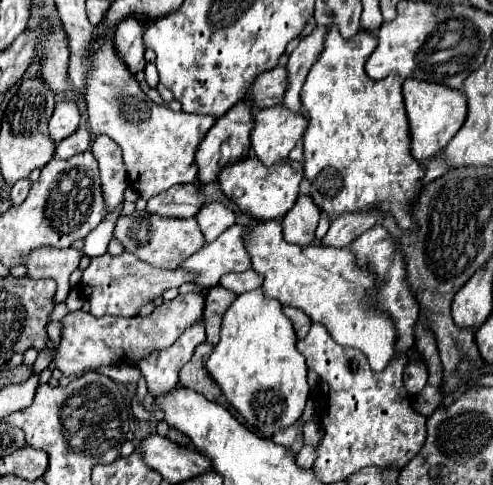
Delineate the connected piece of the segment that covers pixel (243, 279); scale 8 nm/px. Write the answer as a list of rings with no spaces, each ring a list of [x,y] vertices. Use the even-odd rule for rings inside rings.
[[[252,269],[242,271],[242,273],[226,273],[226,275],[222,275],[220,285],[226,287],[228,291],[234,291],[236,295],[240,295],[240,293],[258,289],[262,285],[262,277]]]

